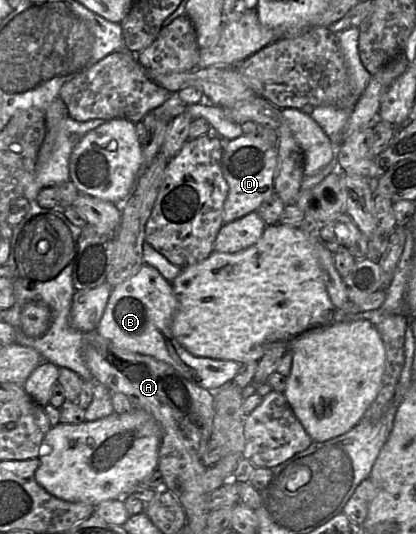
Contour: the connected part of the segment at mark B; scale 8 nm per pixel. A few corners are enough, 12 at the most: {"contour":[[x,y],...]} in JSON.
{"contour":[[144,263],[112,288],[96,330],[201,388],[241,364],[194,356],[171,330],[171,283]]}

